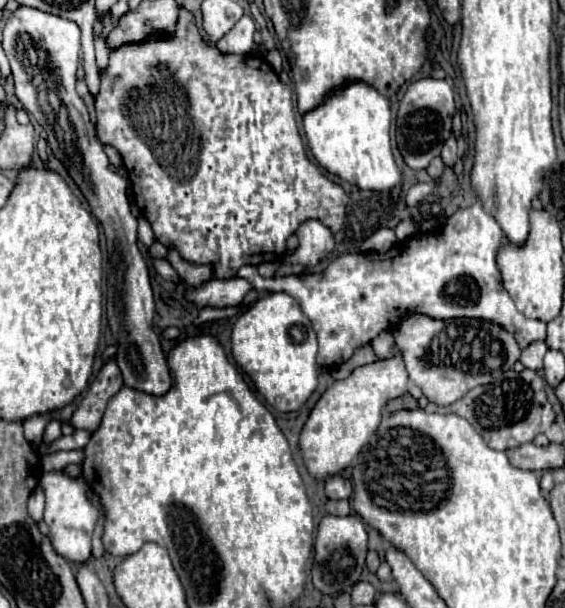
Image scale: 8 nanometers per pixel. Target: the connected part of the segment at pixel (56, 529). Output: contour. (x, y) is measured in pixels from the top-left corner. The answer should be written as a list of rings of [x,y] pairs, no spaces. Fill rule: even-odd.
[[[62,471],[44,473],[40,485],[46,493],[44,521],[50,527],[50,541],[56,553],[74,565],[86,565],[92,557],[92,533],[98,521],[98,509],[86,499],[86,483],[82,477],[72,479]]]

